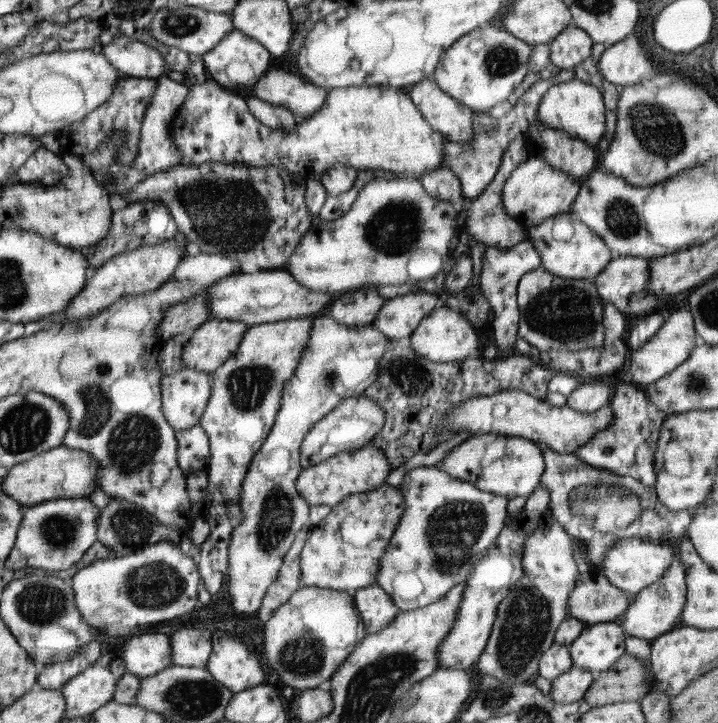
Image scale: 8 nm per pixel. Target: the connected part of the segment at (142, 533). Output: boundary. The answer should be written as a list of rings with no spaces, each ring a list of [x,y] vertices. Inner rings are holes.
[[[111,500],[104,508],[101,508],[98,540],[107,546],[113,556],[126,557],[142,548],[153,545],[150,536],[156,528],[155,516],[149,513],[142,505],[127,500]]]

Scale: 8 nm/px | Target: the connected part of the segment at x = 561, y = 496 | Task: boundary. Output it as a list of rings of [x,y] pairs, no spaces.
[[[543,447],[546,458],[546,472],[540,482],[549,492],[549,505],[553,520],[559,522],[573,540],[579,538],[587,548],[587,556],[592,568],[597,570],[603,566],[605,554],[622,538],[640,538],[657,545],[672,545],[680,542],[687,534],[692,520],[692,513],[680,513],[670,510],[659,501],[655,487],[646,486],[635,478],[617,475],[612,471],[597,469],[584,462],[577,454],[560,454],[551,448]]]

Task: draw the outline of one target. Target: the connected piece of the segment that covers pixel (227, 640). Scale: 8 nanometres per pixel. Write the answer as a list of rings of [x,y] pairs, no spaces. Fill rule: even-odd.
[[[214,630],[212,653],[206,668],[232,692],[239,693],[266,681],[266,674],[254,652],[236,642],[230,633]]]

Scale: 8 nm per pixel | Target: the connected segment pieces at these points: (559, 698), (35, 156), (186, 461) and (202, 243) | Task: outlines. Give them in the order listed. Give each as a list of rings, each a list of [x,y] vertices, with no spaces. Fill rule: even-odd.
[[[573,667],[567,673],[552,680],[551,698],[555,703],[570,704],[584,699],[595,674]]]
[[[45,149],[36,150],[29,156],[29,160],[24,162],[24,166],[18,170],[16,180],[19,183],[37,182],[47,173],[58,173],[61,178],[70,175],[62,154]]]
[[[198,424],[188,430],[175,431],[178,439],[178,463],[186,474],[207,470],[210,464],[210,438]]]
[[[224,162],[202,166],[179,165],[168,171],[151,174],[146,180],[124,193],[122,199],[126,204],[148,199],[164,202],[166,206],[171,207],[175,225],[195,251],[239,258],[239,262],[245,266],[246,273],[275,270],[284,268],[315,219],[306,204],[307,179],[303,175],[290,174],[288,170],[284,170],[283,180],[278,172],[279,170],[274,168],[268,170]]]

